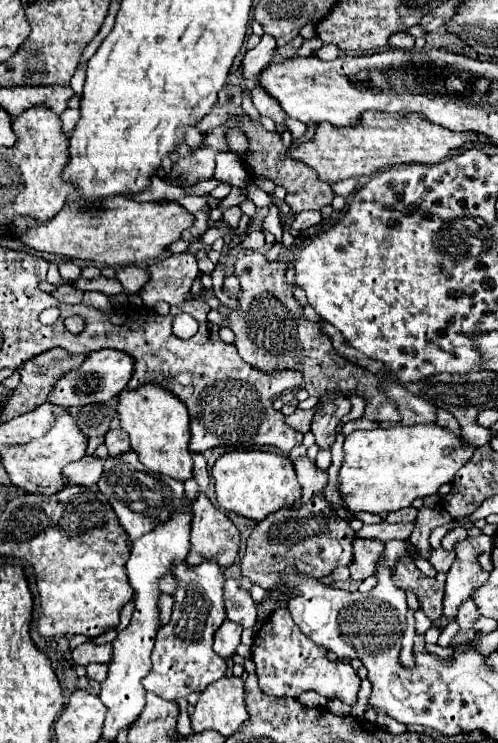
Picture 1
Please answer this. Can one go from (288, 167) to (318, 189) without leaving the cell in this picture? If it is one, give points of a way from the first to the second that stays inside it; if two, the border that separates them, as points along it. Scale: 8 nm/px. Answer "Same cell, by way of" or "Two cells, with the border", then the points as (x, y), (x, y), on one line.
Same cell, by way of (297, 169)

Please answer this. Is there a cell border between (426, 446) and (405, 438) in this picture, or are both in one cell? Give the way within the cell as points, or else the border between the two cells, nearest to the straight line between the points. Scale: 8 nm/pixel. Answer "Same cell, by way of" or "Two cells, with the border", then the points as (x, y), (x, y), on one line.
Same cell, by way of (423, 453), (404, 439)

